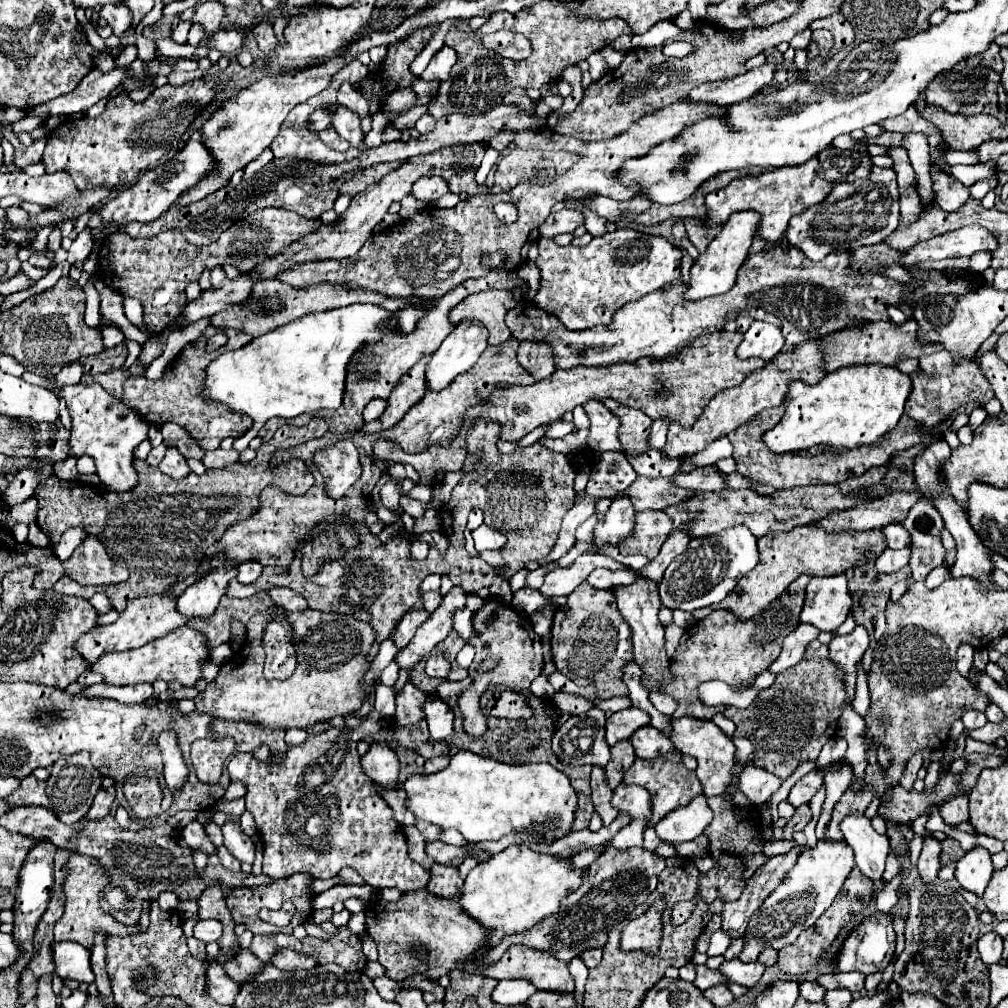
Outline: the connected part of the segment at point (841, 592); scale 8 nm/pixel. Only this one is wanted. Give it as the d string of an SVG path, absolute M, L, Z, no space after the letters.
M846 575L810 579L800 621L810 623L820 631L834 633L846 621L852 605L846 583Z

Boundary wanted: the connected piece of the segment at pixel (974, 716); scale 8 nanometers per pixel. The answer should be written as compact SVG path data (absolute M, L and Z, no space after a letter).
M966 711L966 715L962 717L962 723L966 729L980 729L986 725L986 715L980 711Z

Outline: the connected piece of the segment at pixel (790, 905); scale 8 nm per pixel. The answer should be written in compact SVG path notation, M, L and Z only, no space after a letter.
M818 841L816 849L802 851L798 861L794 863L794 867L786 873L786 877L778 885L778 889L774 889L774 893L770 893L770 897L766 897L766 901L762 901L762 905L758 907L758 913L754 913L754 917L750 917L750 923L744 933L744 939L746 939L744 949L738 955L738 959L744 963L748 959L758 961L758 955L766 947L780 951L784 945L794 943L798 939L798 935L804 929L808 929L810 925L814 925L818 921L818 917L832 905L834 897L842 889L852 867L854 867L854 857L852 857L852 849L850 849L850 845L846 845L846 841L842 841L842 843Z

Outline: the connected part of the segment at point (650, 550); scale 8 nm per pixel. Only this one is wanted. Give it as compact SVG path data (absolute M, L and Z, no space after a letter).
M642 511L636 513L636 527L630 537L620 541L620 545L626 545L630 551L646 555L648 559L654 559L660 553L662 543L670 535L672 519L664 511Z

